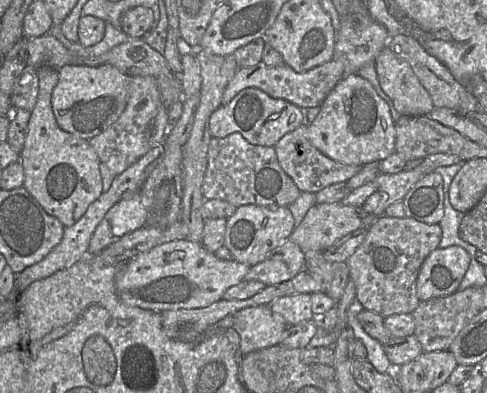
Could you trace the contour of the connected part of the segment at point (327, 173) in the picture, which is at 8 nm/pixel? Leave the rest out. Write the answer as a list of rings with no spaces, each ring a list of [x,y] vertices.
[[[304,123],[297,129],[284,135],[273,148],[275,149],[280,166],[301,192],[317,193],[332,184],[347,182],[362,167],[344,164],[324,155],[309,141],[308,126]]]

